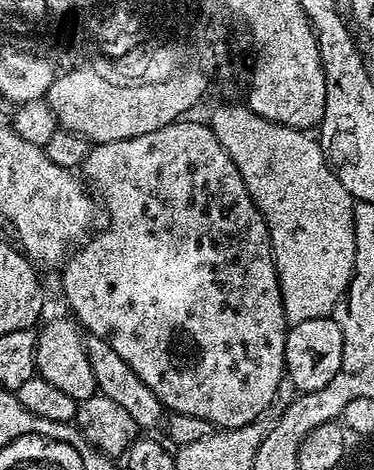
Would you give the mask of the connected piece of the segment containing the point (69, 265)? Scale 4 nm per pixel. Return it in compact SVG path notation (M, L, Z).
M192 119L175 121L173 125L167 125L158 131L150 131L150 135L138 135L134 139L114 143L93 144L89 148L82 164L82 171L85 173L83 176L94 190L95 196L102 202L103 212L105 209L112 218L100 234L97 232L89 236L63 262L64 297L72 308L71 316L91 336L100 337L106 343L110 343L110 347L114 347L114 351L118 351L118 355L122 355L122 359L126 359L126 363L134 367L134 375L138 375L138 379L142 379L142 383L146 383L146 387L150 387L150 391L158 395L165 410L182 415L198 415L198 419L206 419L213 427L220 429L237 429L265 416L271 410L268 408L273 408L276 392L286 377L284 344L290 326L282 307L280 280L276 274L272 240L264 216L254 203L252 193L246 187L236 161L230 159L226 147L218 143L211 124L204 122L203 125L200 121L188 120Z

